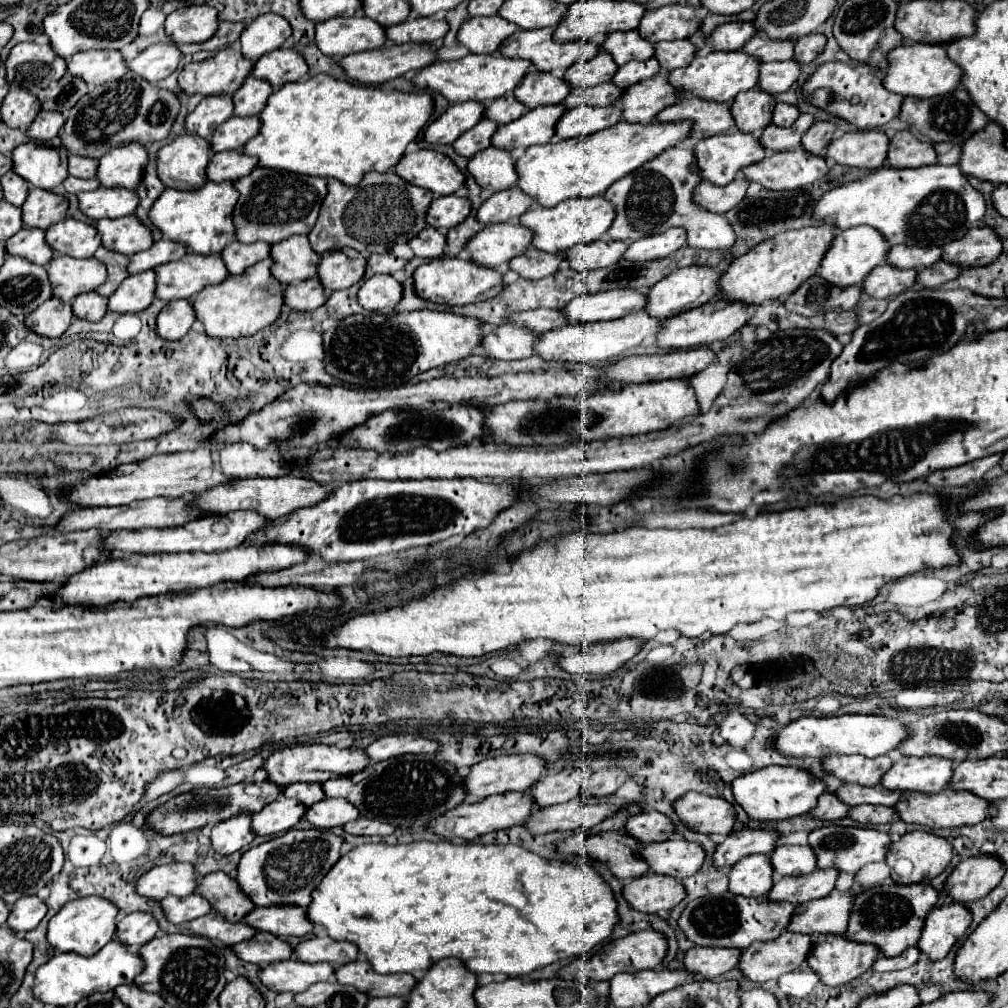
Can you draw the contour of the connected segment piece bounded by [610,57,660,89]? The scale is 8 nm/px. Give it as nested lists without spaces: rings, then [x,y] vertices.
[[[654,57],[646,59],[646,61],[630,61],[630,63],[622,65],[622,67],[618,67],[610,81],[614,85],[618,85],[620,89],[626,89],[626,87],[630,87],[630,85],[634,85],[638,81],[654,77],[658,71],[660,71],[660,65],[658,65],[658,61]]]

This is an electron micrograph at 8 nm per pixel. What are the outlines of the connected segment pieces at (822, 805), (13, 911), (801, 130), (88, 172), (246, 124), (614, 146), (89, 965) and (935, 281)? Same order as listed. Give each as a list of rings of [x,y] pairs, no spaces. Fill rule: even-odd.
[[[822,793],[822,797],[818,797],[818,805],[808,815],[814,819],[822,819],[822,821],[834,821],[834,819],[846,817],[848,811],[850,807],[844,805],[836,795]]]
[[[36,895],[32,897],[22,897],[18,899],[12,907],[10,907],[10,917],[6,919],[6,925],[14,931],[14,933],[26,933],[30,929],[34,929],[40,919],[46,915],[46,905],[44,901],[40,901]]]
[[[800,115],[794,125],[790,127],[776,127],[768,125],[762,135],[758,137],[760,145],[764,145],[766,151],[790,151],[800,147],[800,139],[806,133],[806,129],[814,123],[812,115]]]
[[[68,155],[68,173],[78,179],[94,179],[96,167],[98,167],[98,161],[94,161],[90,157]]]
[[[230,117],[218,129],[214,129],[210,149],[214,153],[240,149],[240,145],[244,145],[244,141],[250,141],[250,137],[258,133],[258,129],[260,129],[258,117]]]
[[[620,121],[618,125],[588,137],[532,145],[514,163],[518,173],[518,187],[528,197],[534,197],[540,207],[554,207],[560,201],[572,197],[598,197],[620,177],[632,173],[646,161],[654,159],[658,153],[676,147],[678,141],[688,137],[688,133],[688,123],[650,123],[642,127],[638,123]]]
[[[112,939],[94,957],[80,957],[76,953],[56,953],[48,963],[40,965],[34,975],[32,993],[38,1001],[52,1007],[72,1007],[78,1001],[94,995],[112,991],[118,985],[130,985],[138,973],[142,973],[144,963],[134,949]]]
[[[938,261],[930,269],[918,271],[918,281],[916,283],[922,285],[922,287],[928,287],[928,289],[930,287],[940,287],[940,285],[952,281],[954,277],[958,277],[958,273],[960,273],[958,267],[954,267],[946,261]]]

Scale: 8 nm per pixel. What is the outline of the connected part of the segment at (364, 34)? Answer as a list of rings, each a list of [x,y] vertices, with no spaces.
[[[354,15],[318,23],[314,41],[324,55],[338,59],[382,47],[386,43],[386,33],[376,21],[370,21],[364,15]]]

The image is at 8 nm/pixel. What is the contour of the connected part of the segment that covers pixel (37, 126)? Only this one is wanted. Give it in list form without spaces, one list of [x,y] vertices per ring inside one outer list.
[[[40,111],[26,133],[28,133],[28,137],[32,137],[32,141],[44,143],[44,141],[54,139],[58,135],[58,131],[62,129],[62,125],[64,125],[64,117],[60,113]]]

